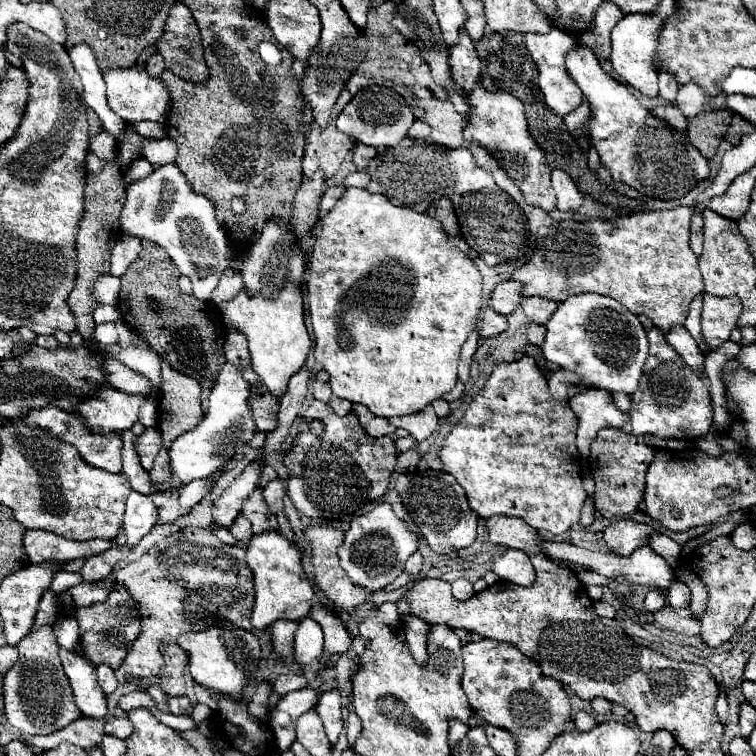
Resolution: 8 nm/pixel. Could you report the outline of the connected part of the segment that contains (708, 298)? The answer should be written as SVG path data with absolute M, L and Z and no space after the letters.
M703 292L703 338L711 350L719 348L729 340L731 330L737 328L737 318L741 314L741 302L735 296L719 298Z

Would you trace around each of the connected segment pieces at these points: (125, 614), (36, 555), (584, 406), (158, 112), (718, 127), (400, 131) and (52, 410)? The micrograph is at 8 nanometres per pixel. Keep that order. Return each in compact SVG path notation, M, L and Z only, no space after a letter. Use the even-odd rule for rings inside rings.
M115 586L105 602L93 604L88 607L80 607L75 615L79 626L79 642L83 646L85 656L97 666L107 664L113 670L119 668L123 662L123 654L131 648L131 642L137 638L141 630L141 618L135 608L135 602L131 600L129 592L123 586Z
M123 529L120 530L117 540L91 540L91 542L73 542L63 536L43 532L43 530L27 530L23 536L23 546L29 556L31 564L43 564L43 562L57 562L65 564L71 560L87 560L91 556L103 554L111 548L126 544L126 536Z
M599 388L577 394L575 398L571 398L569 406L579 420L577 450L579 450L581 458L589 456L589 444L593 442L595 434L601 428L607 428L607 426L621 428L625 424L625 418L627 418L625 412L615 408L611 396Z
M129 66L129 68L105 70L103 80L107 84L107 102L109 102L111 110L117 116L121 116L125 122L139 122L139 120L153 120L159 124L167 122L171 96L169 96L167 84L163 84L161 78L153 78L141 66Z
M711 110L711 112L705 112L703 116L689 120L687 138L703 154L703 158L711 160L717 154L719 142L723 140L729 124L731 124L729 110Z
M367 86L359 90L353 100L343 108L343 112L337 116L335 124L337 128L353 138L355 142L373 146L373 148L383 148L383 146L397 146L405 136L411 124L415 122L415 116L403 96L399 96L395 90L387 86Z
M45 406L43 410L27 410L27 414L21 416L21 420L33 428L33 430L45 430L47 434L59 438L61 442L73 444L79 450L79 456L95 468L107 470L107 472L121 472L121 448L123 448L123 440L121 434L91 434L91 430L87 430L83 418L67 412L67 410L59 410L57 406Z

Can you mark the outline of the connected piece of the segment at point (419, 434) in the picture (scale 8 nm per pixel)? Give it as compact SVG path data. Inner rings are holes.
M431 404L425 406L421 412L399 416L399 418L389 418L389 422L393 426L405 428L415 440L427 440L437 430L437 414Z

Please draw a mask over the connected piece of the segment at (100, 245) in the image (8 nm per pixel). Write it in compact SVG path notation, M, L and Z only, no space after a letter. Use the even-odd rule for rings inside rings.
M105 130L97 132L95 136L89 138L89 152L93 152L97 158L105 160L105 168L97 174L87 172L87 188L85 188L85 212L81 216L81 224L77 230L77 260L79 260L79 268L77 268L77 282L75 282L75 290L69 294L67 304L71 308L71 312L77 318L77 328L79 334L89 342L93 336L93 308L97 306L97 302L93 302L91 298L91 288L93 282L101 276L101 274L109 274L109 256L111 256L111 248L113 244L121 238L121 228L119 228L119 214L123 210L123 202L125 202L125 186L121 182L121 168L115 162L117 152L115 152L115 140L111 134L107 134Z

